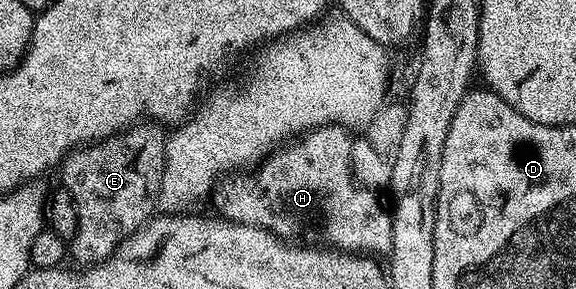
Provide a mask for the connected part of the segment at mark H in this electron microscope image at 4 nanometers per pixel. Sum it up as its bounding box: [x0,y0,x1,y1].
[211,125,393,255]

